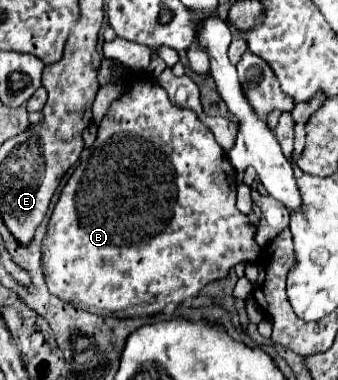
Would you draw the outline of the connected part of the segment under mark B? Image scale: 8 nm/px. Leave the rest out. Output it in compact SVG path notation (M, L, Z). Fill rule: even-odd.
M142 82L136 84L128 94L120 96L112 102L108 114L102 118L98 126L96 142L82 154L80 164L74 168L72 176L68 178L66 186L60 192L60 198L52 210L52 216L46 226L44 242L42 242L42 270L48 284L50 294L58 296L60 300L86 310L96 316L114 316L114 318L136 318L136 316L150 316L162 312L170 302L182 302L186 298L196 296L208 282L224 278L238 262L254 262L260 254L260 246L254 240L254 230L244 216L236 208L236 170L232 168L226 152L218 146L214 134L196 118L192 110L178 108L168 100L166 90L156 82Z

